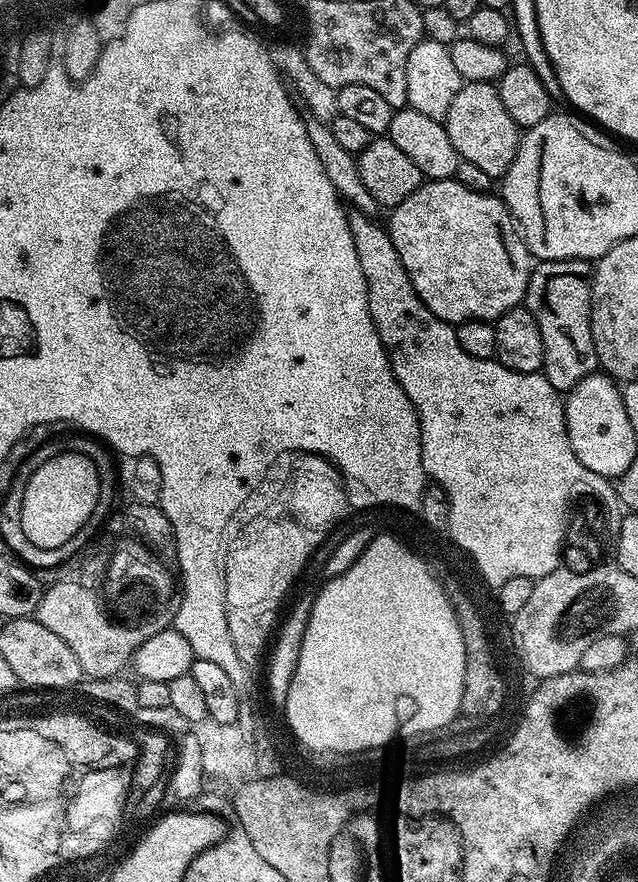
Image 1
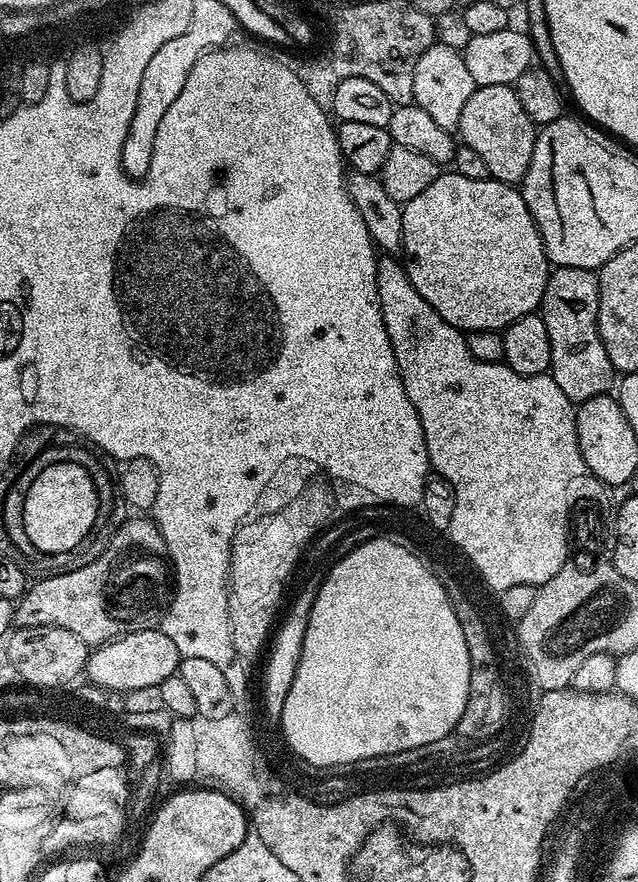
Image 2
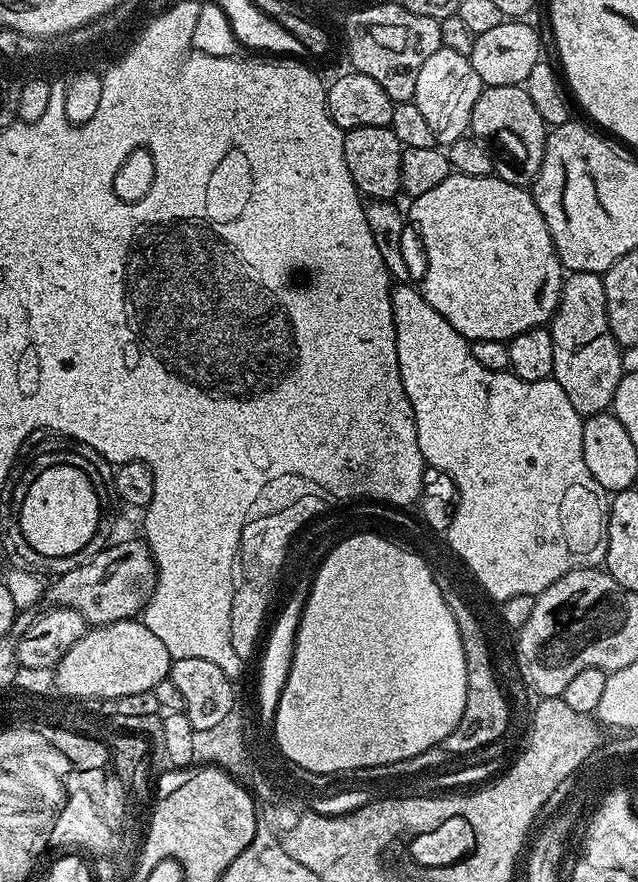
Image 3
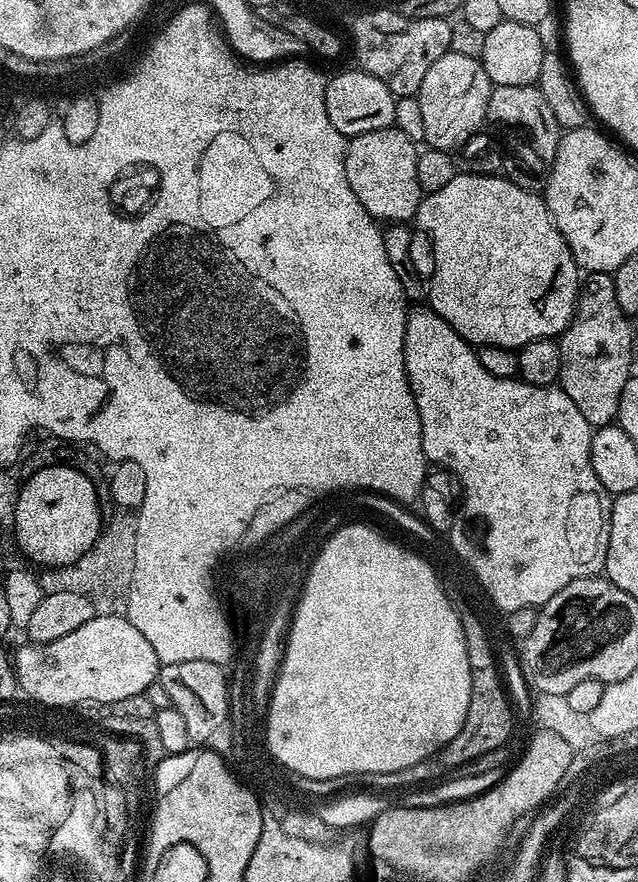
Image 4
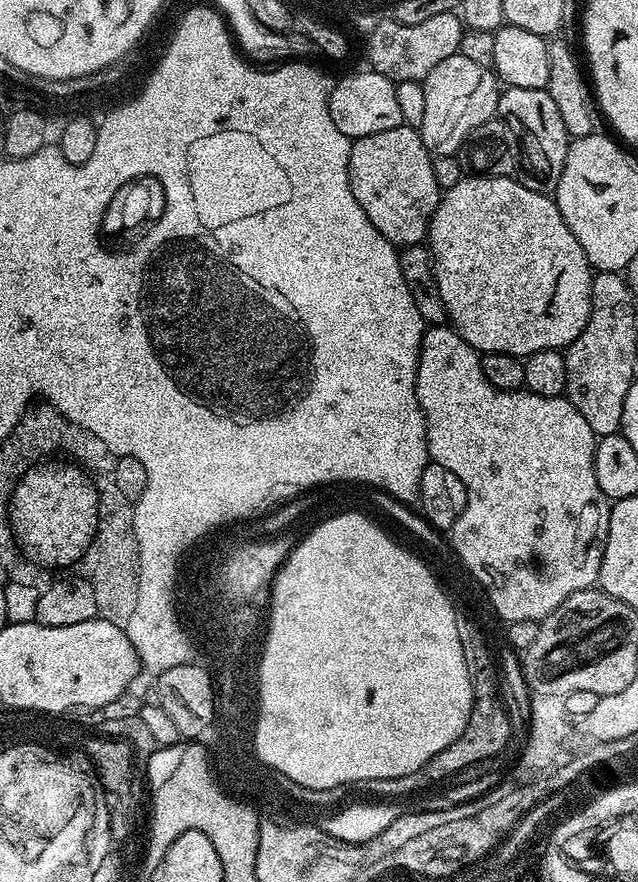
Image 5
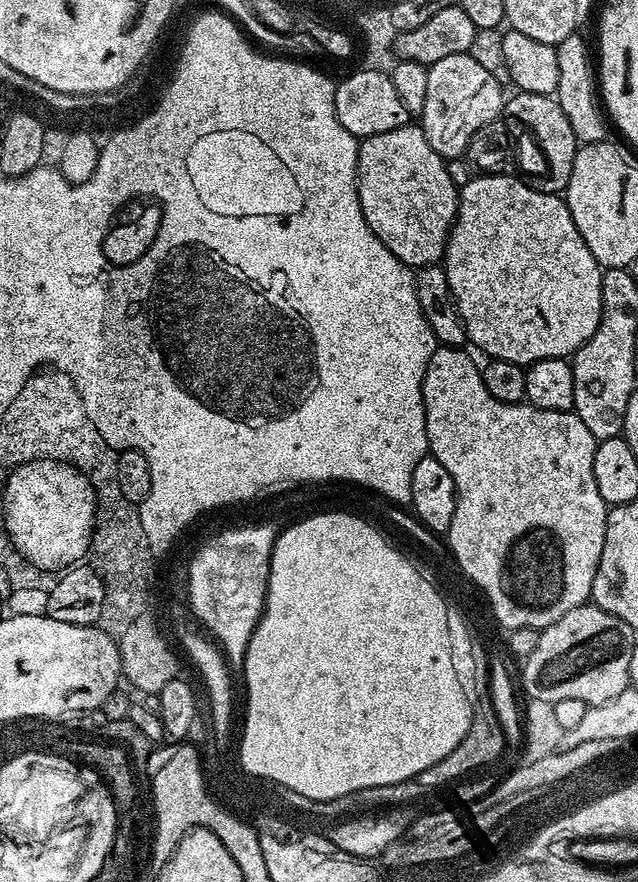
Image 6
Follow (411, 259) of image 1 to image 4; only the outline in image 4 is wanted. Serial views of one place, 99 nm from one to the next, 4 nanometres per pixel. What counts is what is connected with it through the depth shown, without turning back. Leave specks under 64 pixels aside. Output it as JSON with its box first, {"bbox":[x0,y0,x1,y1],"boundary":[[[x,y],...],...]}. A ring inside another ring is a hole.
{"bbox":[414,171,582,350],"boundary":[[[461,171],[454,178],[450,178],[450,182],[442,186],[442,190],[434,190],[425,195],[416,211],[414,224],[417,229],[420,227],[432,239],[432,280],[430,276],[426,284],[426,300],[432,311],[437,312],[446,322],[450,322],[450,326],[454,326],[457,334],[473,346],[502,346],[519,350],[535,340],[551,340],[559,337],[561,332],[567,330],[568,323],[571,322],[576,312],[576,299],[580,293],[582,269],[574,262],[566,238],[562,238],[544,202],[543,195],[536,193],[535,196],[530,189],[523,188],[522,185],[515,184],[514,181],[508,179],[507,175],[476,176],[470,171]]]}

